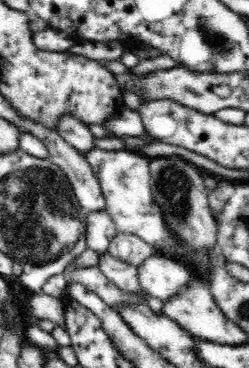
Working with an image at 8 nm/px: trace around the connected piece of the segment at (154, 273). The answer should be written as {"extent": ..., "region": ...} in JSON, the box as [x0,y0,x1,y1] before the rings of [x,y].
{"extent":[138,252,194,301],"region":[[[157,252],[147,257],[139,267],[138,280],[147,295],[167,301],[183,291],[194,277],[190,268]]]}

